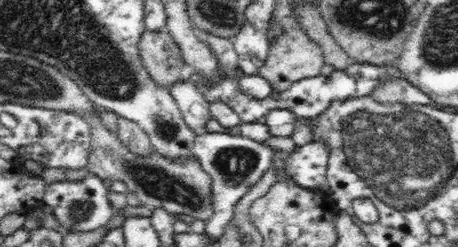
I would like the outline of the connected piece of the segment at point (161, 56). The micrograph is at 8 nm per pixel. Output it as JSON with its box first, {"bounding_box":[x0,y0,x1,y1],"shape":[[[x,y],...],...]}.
{"bounding_box":[139,30,185,91],"shape":[[[146,30],[139,41],[139,54],[150,77],[168,91],[172,84],[184,80],[180,71],[185,61],[168,32],[151,33]]]}

